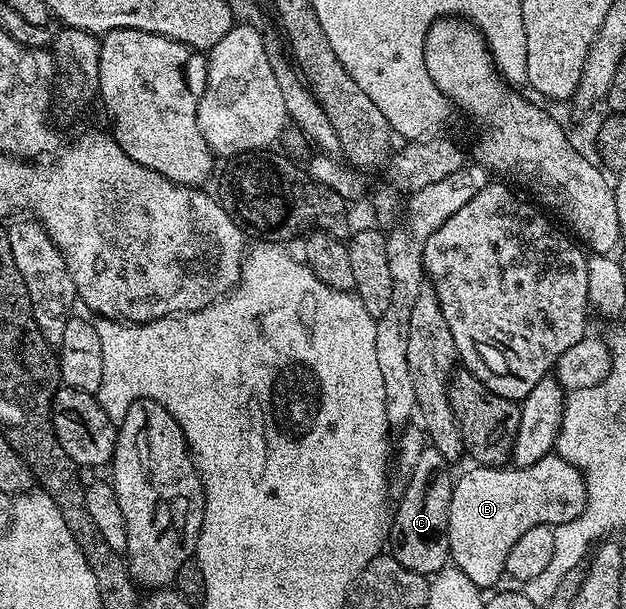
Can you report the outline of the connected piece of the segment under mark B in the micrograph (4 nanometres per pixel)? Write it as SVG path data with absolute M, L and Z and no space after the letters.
M554 454L541 458L532 465L518 468L514 466L471 466L463 477L456 479L451 485L451 501L449 502L449 526L447 527L447 550L449 560L454 567L469 578L481 590L494 589L499 579L505 576L505 558L509 558L509 550L517 543L517 538L525 534L525 530L533 530L533 526L542 524L556 525L569 522L581 514L587 501L587 491L583 476L565 458Z

